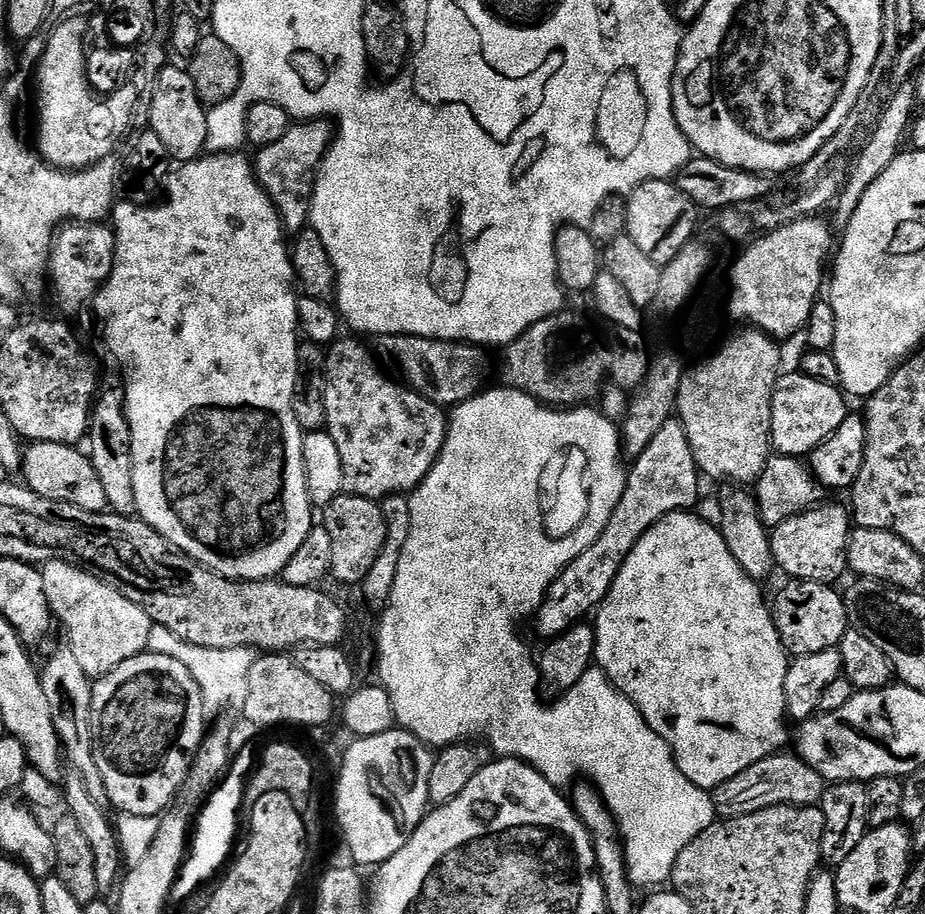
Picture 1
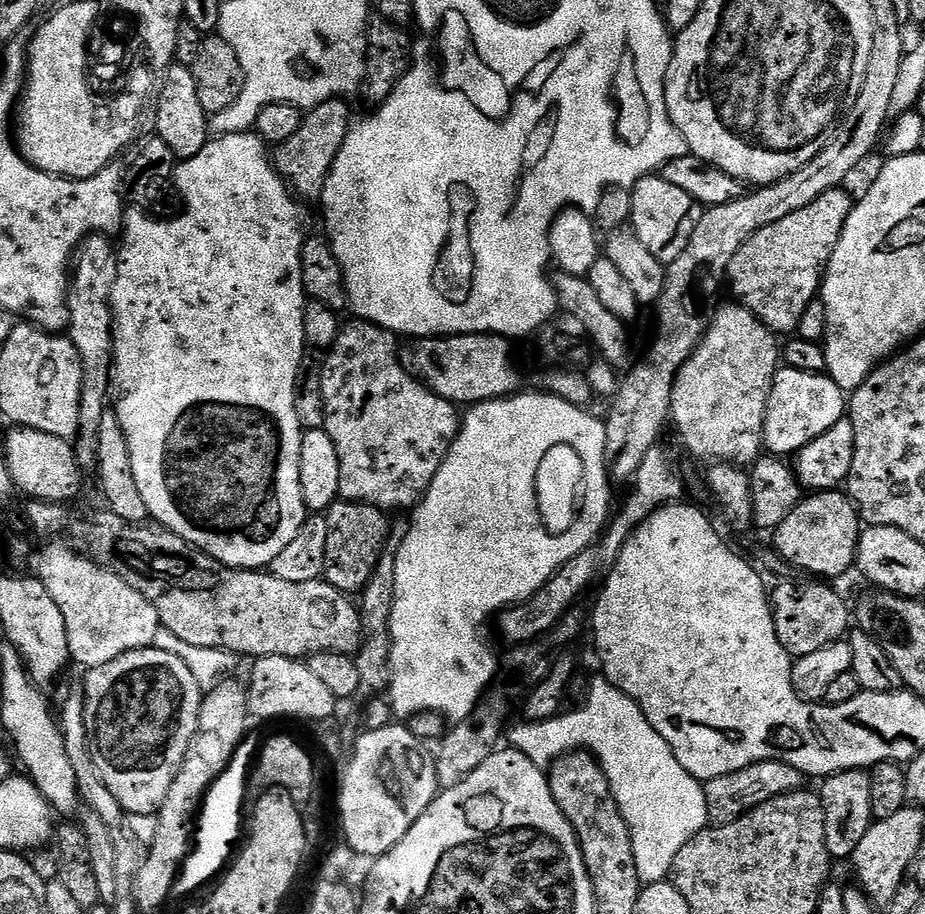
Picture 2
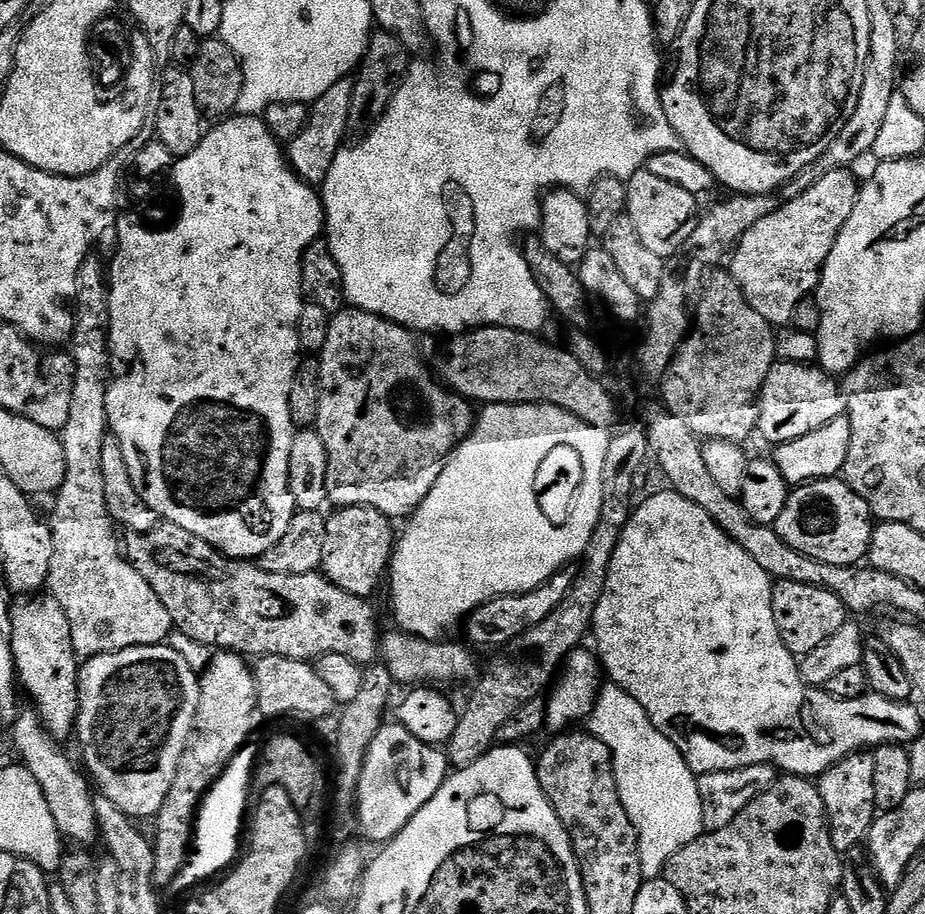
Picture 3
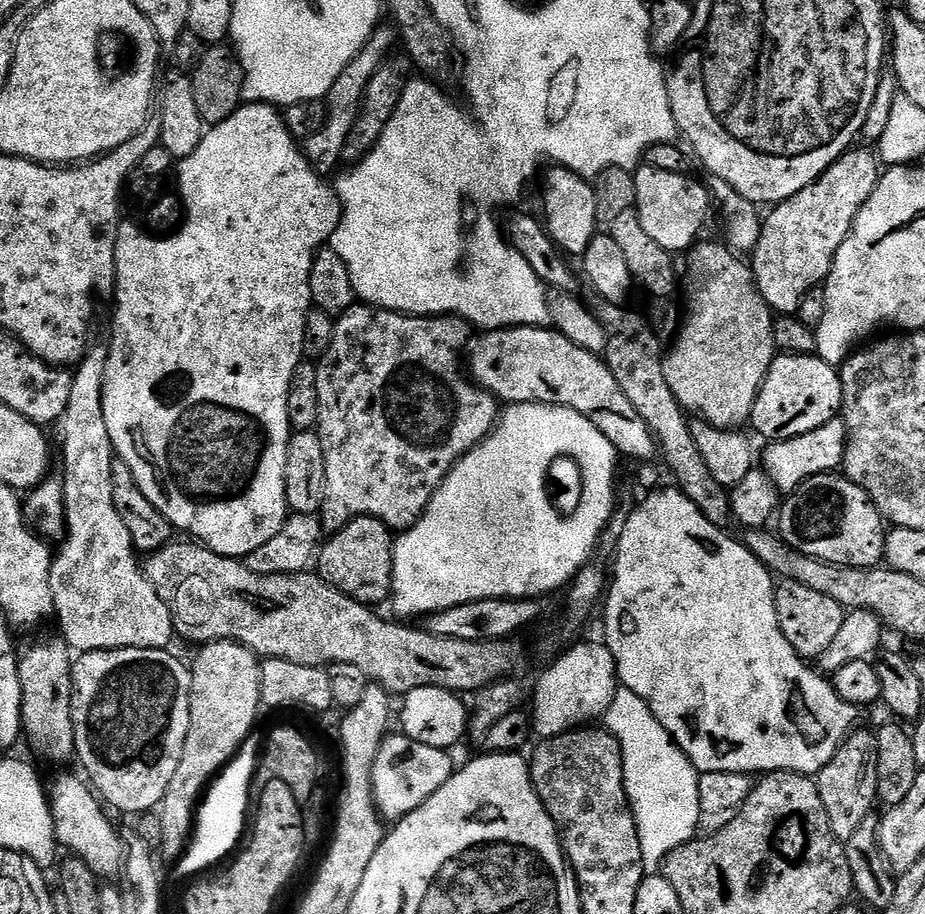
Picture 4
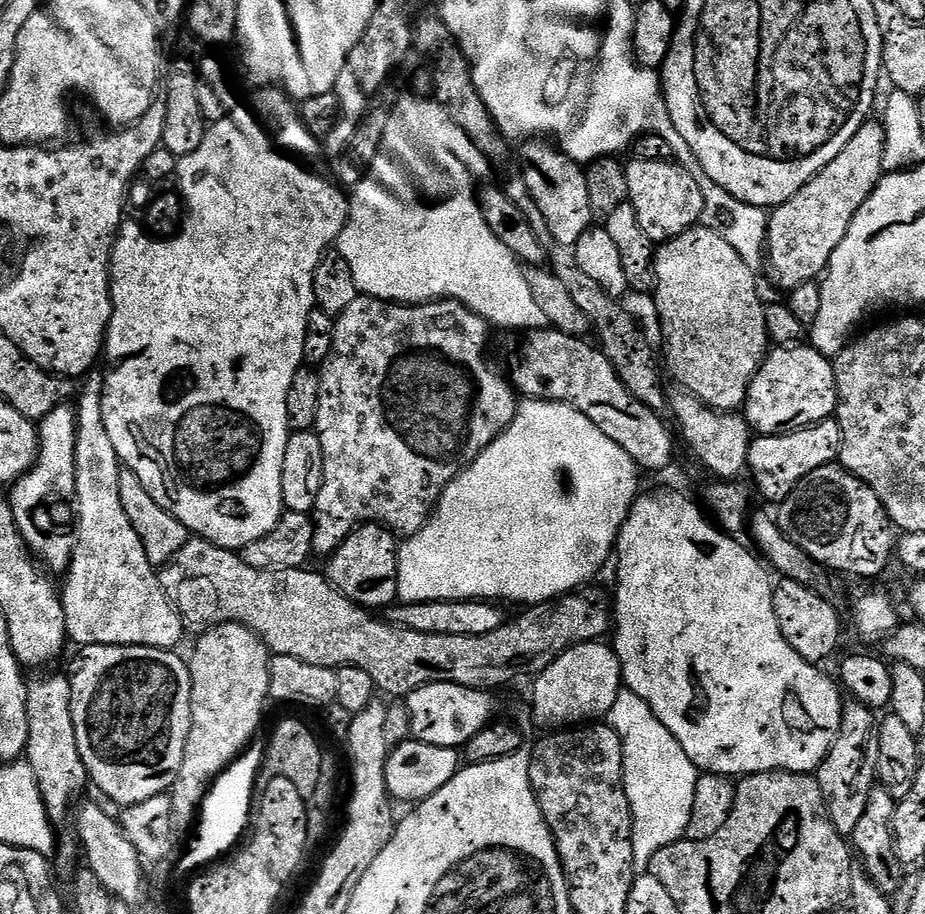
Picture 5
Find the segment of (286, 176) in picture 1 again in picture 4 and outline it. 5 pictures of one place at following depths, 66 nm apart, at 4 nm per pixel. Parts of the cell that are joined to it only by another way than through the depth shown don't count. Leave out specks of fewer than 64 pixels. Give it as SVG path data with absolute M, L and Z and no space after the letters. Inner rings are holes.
M378 27L369 37L363 51L348 63L346 70L342 70L342 74L338 74L338 82L334 82L334 86L326 97L327 116L324 127L303 141L304 155L307 156L313 168L321 174L329 174L328 172L335 170L336 164L341 163L342 146L346 146L346 134L350 134L356 116L360 112L360 101L364 99L366 86L370 82L370 78L374 78L374 74L380 69L389 53L393 51L394 32L391 27L388 28Z

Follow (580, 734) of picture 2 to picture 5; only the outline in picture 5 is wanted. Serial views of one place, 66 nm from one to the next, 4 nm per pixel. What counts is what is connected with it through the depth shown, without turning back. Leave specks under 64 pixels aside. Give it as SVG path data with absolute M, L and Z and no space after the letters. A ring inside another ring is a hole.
M621 690L610 713L610 726L616 731L624 747L624 785L632 807L634 862L637 869L648 870L651 869L652 859L654 854L658 854L658 850L685 839L690 814L694 810L698 769L694 766L694 762L690 762L690 758L686 758L686 750L682 750L674 734L670 734L670 730L666 730L666 726L658 722L654 710L650 710L650 706L646 706L646 702L638 698L638 694Z

